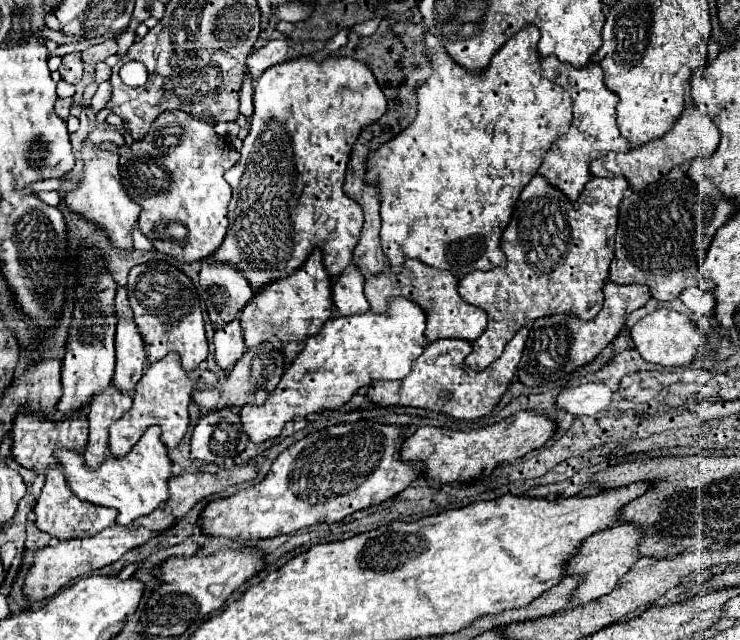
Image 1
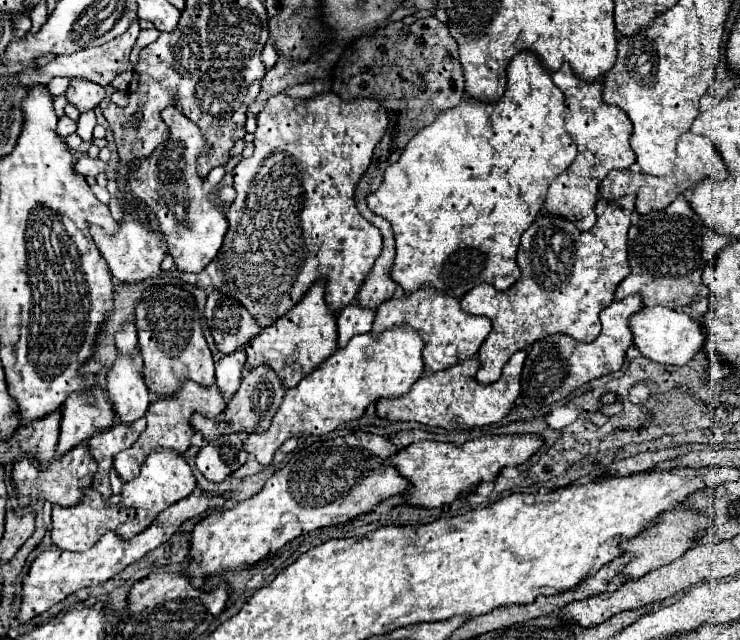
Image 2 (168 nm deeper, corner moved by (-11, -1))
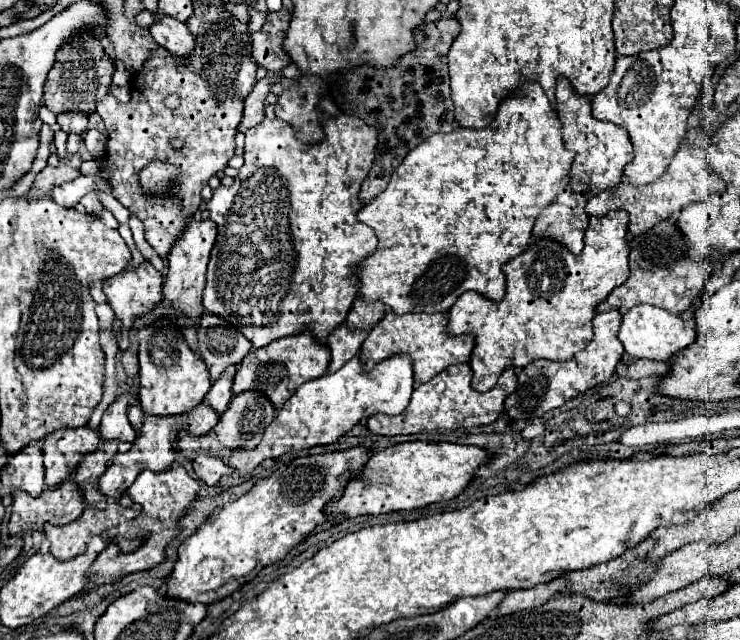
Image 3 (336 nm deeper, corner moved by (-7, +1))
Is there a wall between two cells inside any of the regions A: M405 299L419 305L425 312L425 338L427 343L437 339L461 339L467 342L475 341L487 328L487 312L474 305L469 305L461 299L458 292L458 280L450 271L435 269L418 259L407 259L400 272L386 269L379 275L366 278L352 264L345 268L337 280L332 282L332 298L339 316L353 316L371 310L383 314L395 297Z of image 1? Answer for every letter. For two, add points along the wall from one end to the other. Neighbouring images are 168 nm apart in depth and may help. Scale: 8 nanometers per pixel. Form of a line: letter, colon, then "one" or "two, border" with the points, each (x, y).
A: two, border (366, 278), (363, 284), (363, 293), (370, 309)

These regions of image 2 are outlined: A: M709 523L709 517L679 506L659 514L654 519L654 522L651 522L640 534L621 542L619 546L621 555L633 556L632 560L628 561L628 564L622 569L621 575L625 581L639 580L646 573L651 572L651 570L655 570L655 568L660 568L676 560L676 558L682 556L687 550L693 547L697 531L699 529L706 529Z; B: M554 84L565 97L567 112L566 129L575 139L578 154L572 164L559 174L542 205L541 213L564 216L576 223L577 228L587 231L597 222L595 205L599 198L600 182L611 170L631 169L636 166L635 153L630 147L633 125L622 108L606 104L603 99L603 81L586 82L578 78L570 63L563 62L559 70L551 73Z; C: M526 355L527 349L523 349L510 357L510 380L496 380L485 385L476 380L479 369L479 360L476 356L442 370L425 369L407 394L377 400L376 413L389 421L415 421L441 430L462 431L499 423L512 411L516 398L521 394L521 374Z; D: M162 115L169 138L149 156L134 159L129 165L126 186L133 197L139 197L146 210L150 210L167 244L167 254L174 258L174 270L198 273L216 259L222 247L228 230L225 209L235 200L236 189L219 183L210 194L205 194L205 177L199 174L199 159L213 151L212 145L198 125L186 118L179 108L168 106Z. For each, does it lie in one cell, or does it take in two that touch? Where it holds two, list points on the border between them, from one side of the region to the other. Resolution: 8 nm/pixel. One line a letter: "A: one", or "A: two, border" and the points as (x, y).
A: one
B: one
C: one
D: one

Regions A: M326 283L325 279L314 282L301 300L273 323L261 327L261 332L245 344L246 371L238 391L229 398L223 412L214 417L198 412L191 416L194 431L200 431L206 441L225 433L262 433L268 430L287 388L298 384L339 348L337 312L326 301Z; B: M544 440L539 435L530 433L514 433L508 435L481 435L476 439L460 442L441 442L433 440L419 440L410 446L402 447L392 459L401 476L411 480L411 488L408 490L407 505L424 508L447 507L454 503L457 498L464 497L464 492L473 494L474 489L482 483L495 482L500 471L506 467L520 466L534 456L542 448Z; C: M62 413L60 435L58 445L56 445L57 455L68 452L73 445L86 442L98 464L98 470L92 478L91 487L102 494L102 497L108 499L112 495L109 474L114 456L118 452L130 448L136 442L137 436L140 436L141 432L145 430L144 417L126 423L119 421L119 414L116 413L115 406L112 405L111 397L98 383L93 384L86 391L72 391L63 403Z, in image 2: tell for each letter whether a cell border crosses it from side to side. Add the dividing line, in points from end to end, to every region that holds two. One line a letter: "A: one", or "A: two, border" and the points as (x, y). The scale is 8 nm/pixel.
A: two, border (246, 370), (260, 364), (267, 364), (286, 389)
B: one
C: two, border (118, 421), (107, 428), (101, 428), (96, 431), (86, 442)

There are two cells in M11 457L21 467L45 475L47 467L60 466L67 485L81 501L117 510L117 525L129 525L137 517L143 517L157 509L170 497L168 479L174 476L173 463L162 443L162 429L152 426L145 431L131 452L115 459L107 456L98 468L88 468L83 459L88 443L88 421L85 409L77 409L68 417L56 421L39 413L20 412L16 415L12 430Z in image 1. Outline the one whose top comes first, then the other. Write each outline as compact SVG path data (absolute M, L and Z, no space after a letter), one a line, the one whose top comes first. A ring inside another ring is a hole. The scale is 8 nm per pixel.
M77 409L68 417L56 421L51 417L40 416L39 413L20 412L16 415L12 430L11 457L21 467L35 472L36 475L45 475L47 467L60 466L55 452L60 448L78 452L83 455L88 443L88 421L85 409Z
M152 426L145 431L130 453L119 459L109 455L98 468L88 468L78 452L60 448L55 454L74 495L92 505L117 510L116 524L129 525L137 517L148 515L169 499L168 479L174 474L173 463L167 452L167 447L162 443L162 429Z

